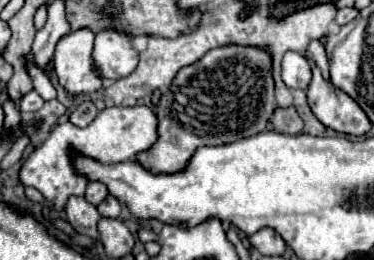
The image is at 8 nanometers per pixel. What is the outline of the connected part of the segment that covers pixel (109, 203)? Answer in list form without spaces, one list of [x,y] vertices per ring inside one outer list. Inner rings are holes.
[[[107,196],[107,198],[97,206],[97,210],[99,210],[99,214],[101,214],[103,218],[117,218],[117,216],[121,214],[121,202],[119,202],[117,198],[113,198],[113,196]]]

